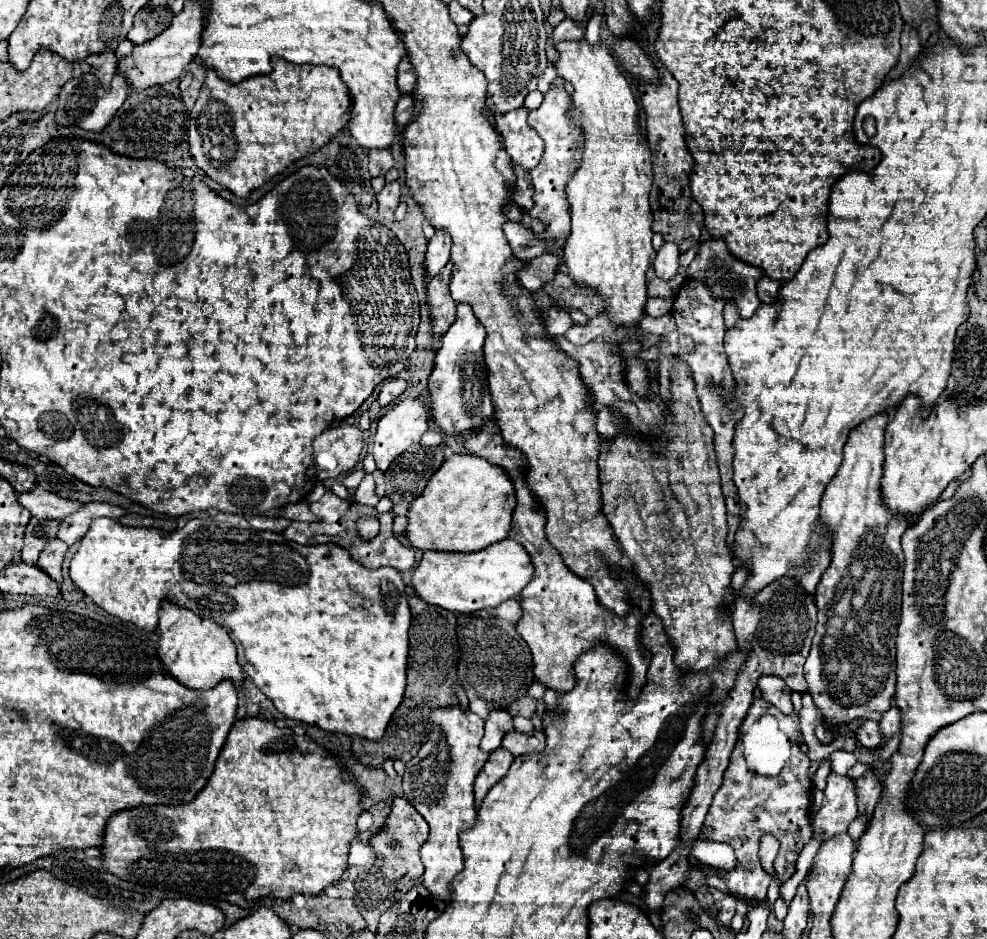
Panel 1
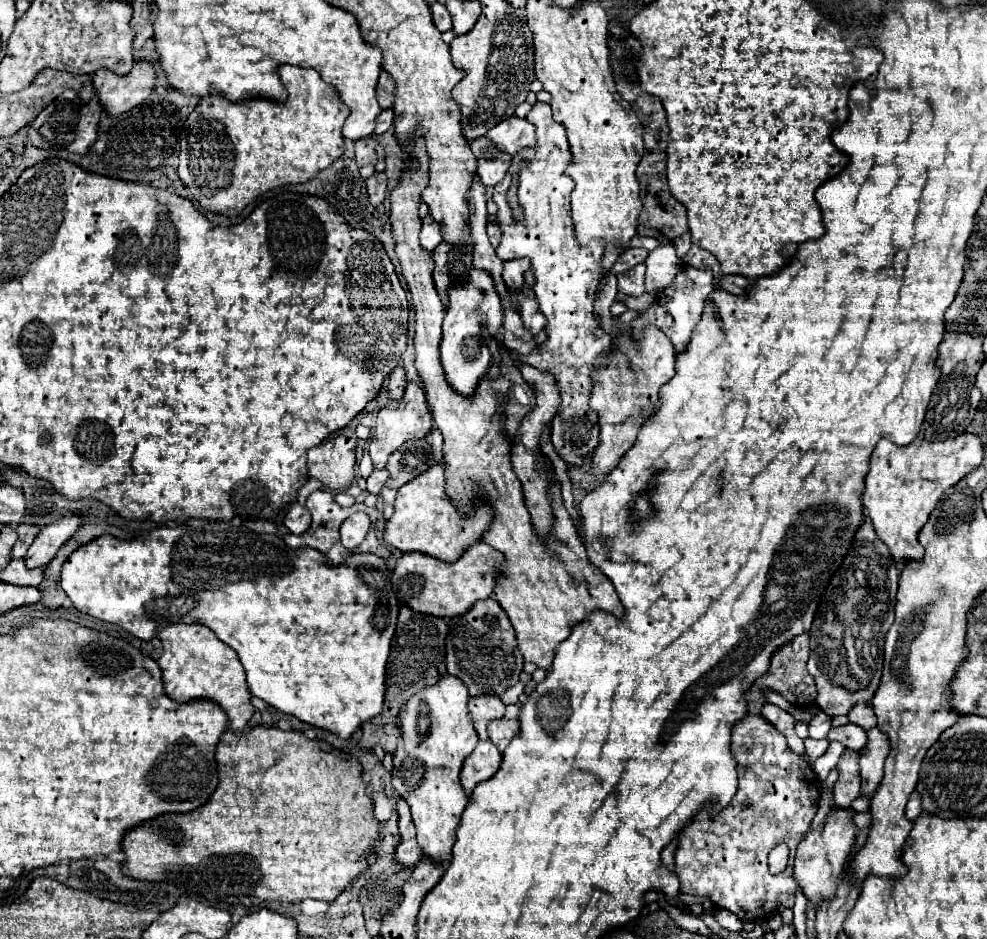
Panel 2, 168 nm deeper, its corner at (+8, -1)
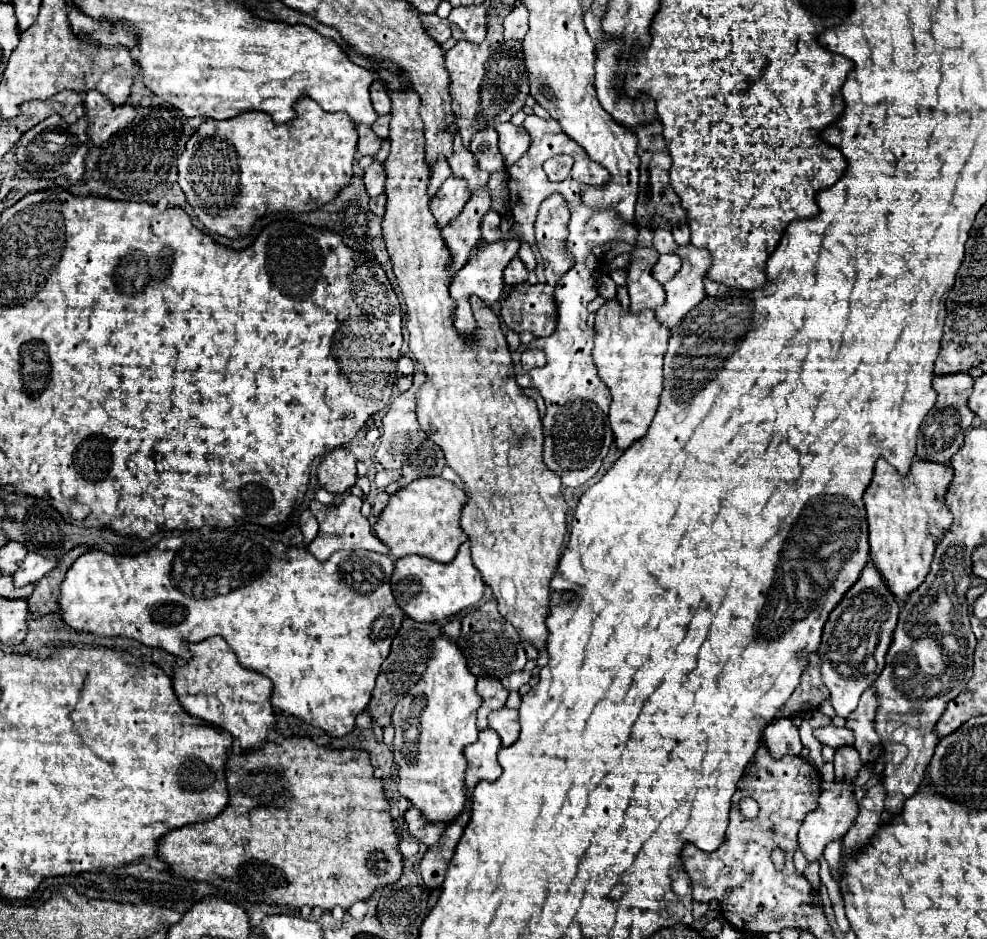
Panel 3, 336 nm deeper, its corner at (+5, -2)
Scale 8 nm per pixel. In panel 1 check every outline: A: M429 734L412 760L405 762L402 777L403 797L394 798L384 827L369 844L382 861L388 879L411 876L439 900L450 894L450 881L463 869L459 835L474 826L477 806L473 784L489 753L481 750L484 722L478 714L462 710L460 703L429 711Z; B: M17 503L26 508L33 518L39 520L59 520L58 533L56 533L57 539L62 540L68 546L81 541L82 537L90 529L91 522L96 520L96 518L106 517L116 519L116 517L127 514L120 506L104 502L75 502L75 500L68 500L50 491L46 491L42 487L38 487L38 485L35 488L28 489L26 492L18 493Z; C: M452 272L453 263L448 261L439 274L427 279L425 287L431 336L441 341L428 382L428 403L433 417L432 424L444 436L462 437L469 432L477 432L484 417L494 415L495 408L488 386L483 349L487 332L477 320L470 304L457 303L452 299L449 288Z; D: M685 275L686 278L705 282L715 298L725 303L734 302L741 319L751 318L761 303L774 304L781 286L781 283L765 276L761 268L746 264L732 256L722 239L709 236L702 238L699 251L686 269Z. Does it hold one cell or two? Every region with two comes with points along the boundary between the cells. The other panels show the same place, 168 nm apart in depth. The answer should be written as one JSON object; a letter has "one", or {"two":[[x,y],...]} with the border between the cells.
{"A":{"two":[[403,797],[423,817],[428,827],[428,835],[419,848],[424,868],[421,879]]},"B":{"two":[[83,503],[71,513],[59,520]]},"C":{"two":[[457,303],[453,321],[440,339]]},"D":{"two":[[763,273],[756,282],[756,294],[760,303]]}}

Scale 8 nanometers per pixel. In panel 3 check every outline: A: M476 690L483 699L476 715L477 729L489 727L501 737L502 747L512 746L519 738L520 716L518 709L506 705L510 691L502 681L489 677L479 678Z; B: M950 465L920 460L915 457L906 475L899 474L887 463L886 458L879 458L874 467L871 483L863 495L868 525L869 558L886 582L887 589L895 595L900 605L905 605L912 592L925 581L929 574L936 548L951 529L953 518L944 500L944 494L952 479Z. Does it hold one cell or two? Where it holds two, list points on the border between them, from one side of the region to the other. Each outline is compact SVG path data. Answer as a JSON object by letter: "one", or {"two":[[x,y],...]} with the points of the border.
{"A":{"two":[[505,705],[492,711],[487,716],[488,726]]},"B":"one"}

